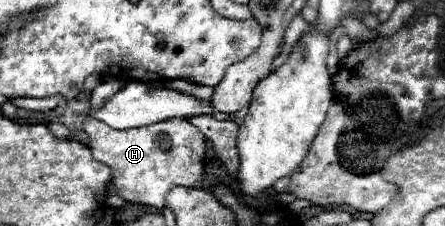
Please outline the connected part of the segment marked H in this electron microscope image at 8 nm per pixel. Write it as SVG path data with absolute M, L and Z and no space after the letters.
M99 119L83 121L83 131L89 135L89 149L93 157L111 167L111 181L117 193L131 201L163 209L165 195L173 187L195 187L203 179L205 137L203 133L181 119L169 119L139 129L117 131Z

